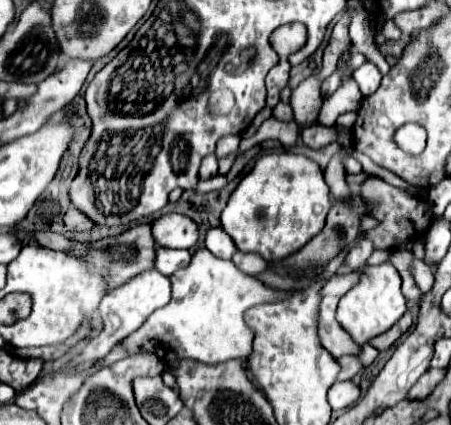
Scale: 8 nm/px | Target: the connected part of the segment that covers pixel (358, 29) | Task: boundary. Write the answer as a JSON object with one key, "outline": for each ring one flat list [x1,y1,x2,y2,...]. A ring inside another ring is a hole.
{"outline":[[352,16,352,20,350,20,350,40,352,40,354,50,368,56,368,60,374,62,380,72,390,70,388,62,384,60,384,56,380,54,380,50,374,44,374,32,370,30,370,20,366,16]]}

